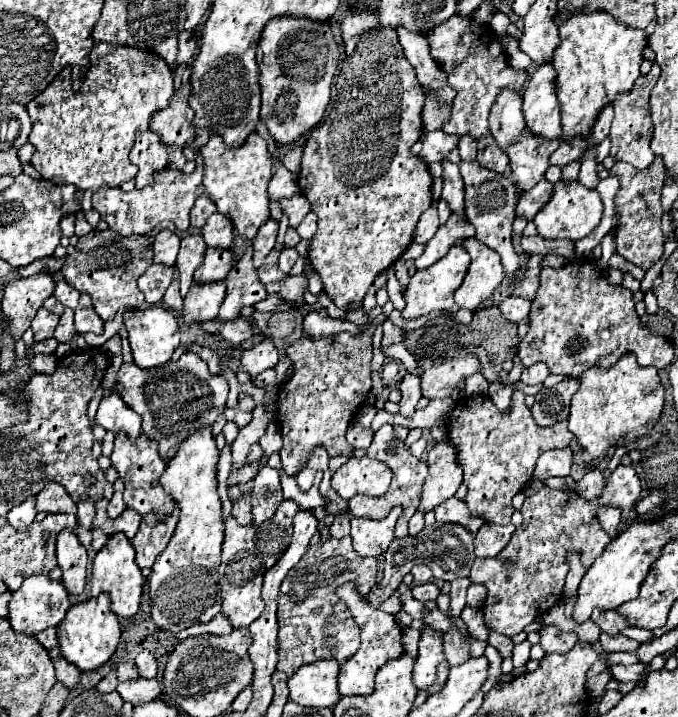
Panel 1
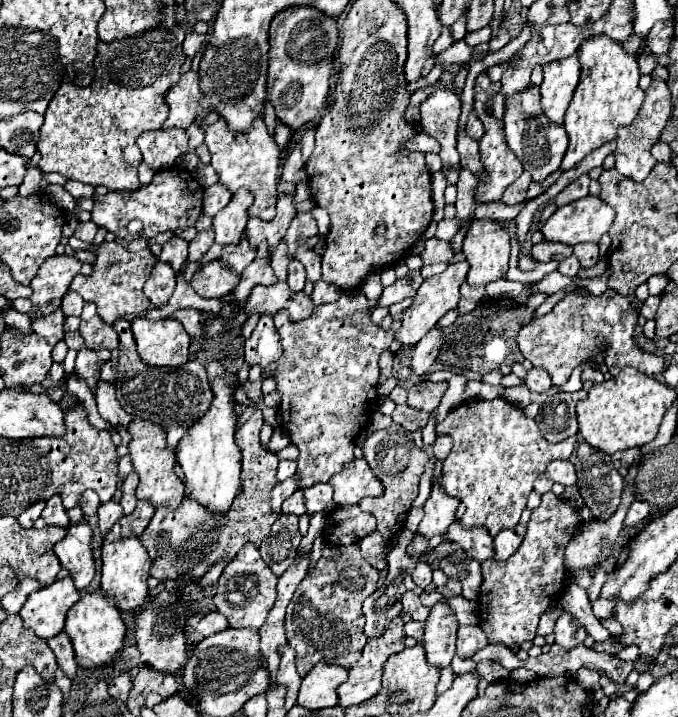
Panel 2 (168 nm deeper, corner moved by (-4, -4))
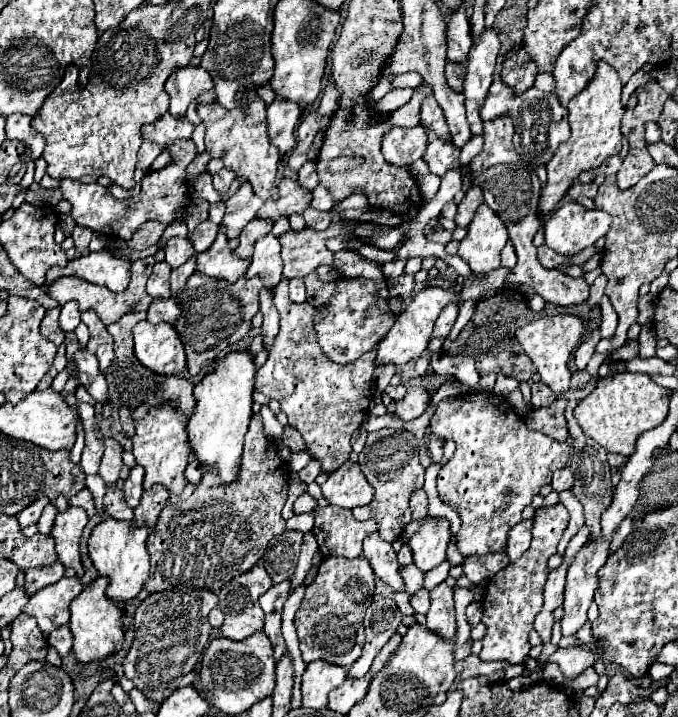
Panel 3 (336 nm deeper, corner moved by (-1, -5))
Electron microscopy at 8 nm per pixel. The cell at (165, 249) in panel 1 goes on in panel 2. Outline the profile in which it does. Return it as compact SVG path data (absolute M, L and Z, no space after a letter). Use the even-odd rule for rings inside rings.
M174 236L162 246L160 262L166 262L174 268L174 272L180 272L180 268L186 264L186 256L188 256L188 242L180 236Z

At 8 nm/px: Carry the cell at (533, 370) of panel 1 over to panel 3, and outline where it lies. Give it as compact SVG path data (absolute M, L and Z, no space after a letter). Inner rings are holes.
M533 383L531 385L531 405L535 409L539 407L547 407L557 399L557 395L553 395L553 391L549 391L549 387L545 387L545 383Z

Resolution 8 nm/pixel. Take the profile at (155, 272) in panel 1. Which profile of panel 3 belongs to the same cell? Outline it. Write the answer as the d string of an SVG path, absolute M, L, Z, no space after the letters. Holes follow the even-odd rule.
M165 261L163 263L155 263L153 273L151 273L149 281L147 281L147 291L149 291L151 297L163 297L163 299L171 297L169 273L171 273L171 267Z

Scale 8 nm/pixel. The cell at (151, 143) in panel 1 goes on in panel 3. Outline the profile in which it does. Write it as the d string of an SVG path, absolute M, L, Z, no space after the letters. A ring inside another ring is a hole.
M165 113L155 123L147 123L143 127L143 139L167 145L173 139L189 139L193 129L195 125L189 123L187 117L173 117L171 113Z

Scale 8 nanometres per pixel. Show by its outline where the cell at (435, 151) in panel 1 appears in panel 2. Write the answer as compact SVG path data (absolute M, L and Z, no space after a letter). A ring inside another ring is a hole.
M418 132L414 138L412 138L412 142L406 142L404 144L404 148L406 150L420 150L420 152L434 152L434 154L438 154L440 152L440 144L432 138L432 136L428 136L426 132Z

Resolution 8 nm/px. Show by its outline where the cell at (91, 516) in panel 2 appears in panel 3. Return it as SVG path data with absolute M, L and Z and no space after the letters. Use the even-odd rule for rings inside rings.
M81 489L81 491L79 491L79 493L75 495L75 497L71 497L71 499L69 499L69 505L85 509L89 517L93 517L93 515L95 515L95 505L93 505L93 495L91 495L91 491L89 491L89 489Z

